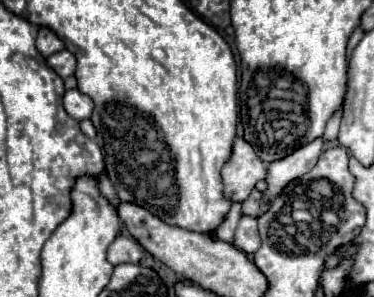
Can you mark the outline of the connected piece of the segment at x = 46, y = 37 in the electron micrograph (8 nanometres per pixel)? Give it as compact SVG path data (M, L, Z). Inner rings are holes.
M40 27L38 39L36 39L36 47L38 47L38 51L40 51L44 57L48 57L48 55L52 55L52 53L56 53L56 51L62 51L62 49L64 49L64 43L62 43L62 39L60 39L52 29Z

